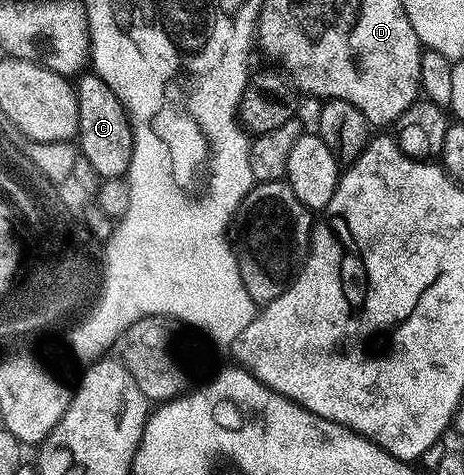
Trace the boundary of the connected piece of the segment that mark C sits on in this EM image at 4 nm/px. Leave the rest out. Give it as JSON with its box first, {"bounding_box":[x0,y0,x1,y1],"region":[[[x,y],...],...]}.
{"bounding_box":[76,71,134,179],"region":[[[86,71],[77,78],[78,131],[76,145],[81,156],[86,157],[99,178],[118,179],[130,168],[134,150],[134,132],[130,126],[130,116],[122,100],[93,71]]]}

